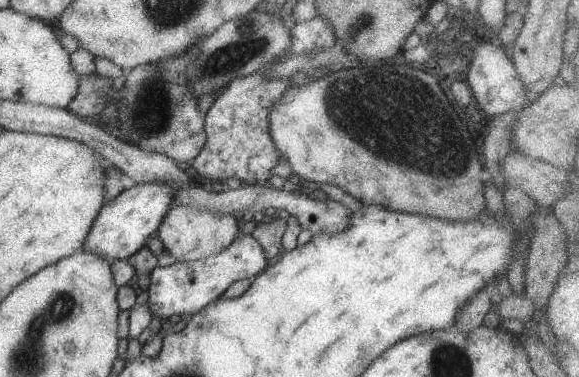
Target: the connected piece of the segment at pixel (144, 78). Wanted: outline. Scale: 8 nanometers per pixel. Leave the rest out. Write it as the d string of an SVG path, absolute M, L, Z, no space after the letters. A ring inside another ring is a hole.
M203 37L179 55L126 71L124 84L118 91L117 127L123 139L147 153L167 155L175 163L187 168L207 143L204 114L198 109L199 97L187 89L187 73L193 69L201 41Z

